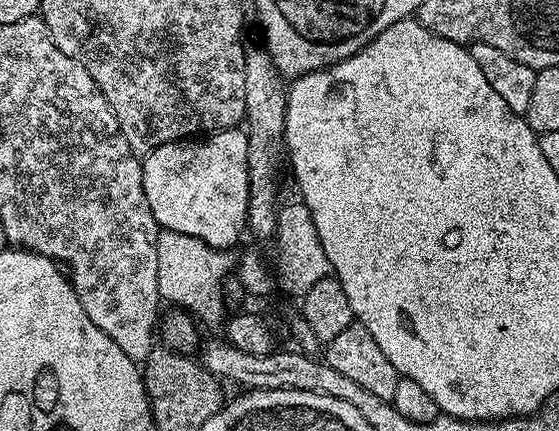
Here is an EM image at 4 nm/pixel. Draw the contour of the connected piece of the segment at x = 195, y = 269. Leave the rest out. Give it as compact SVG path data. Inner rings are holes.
M165 230L161 231L158 238L158 290L160 291L161 301L173 300L176 303L173 305L195 314L201 321L204 319L208 324L221 323L220 325L223 325L226 320L226 315L224 316L224 279L227 278L228 271L231 268L233 271L234 268L232 254L231 251L215 248L196 237Z

